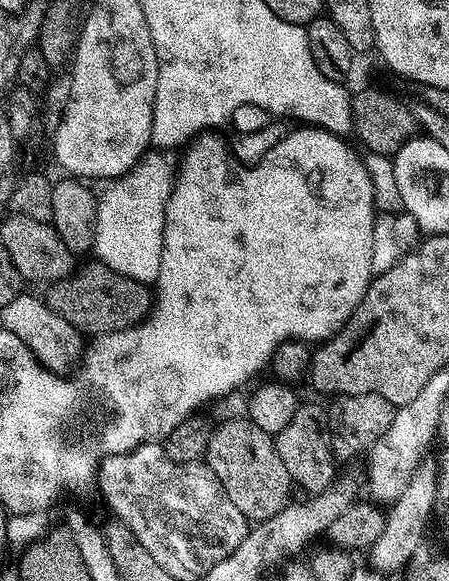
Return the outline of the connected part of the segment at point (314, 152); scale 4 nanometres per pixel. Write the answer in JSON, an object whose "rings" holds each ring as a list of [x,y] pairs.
{"rings":[[[314,126],[296,127],[296,132],[288,131],[280,136],[277,141],[265,155],[256,160],[254,164],[244,167],[243,172],[239,172],[236,176],[231,176],[231,168],[227,165],[227,156],[229,160],[229,148],[222,144],[215,137],[215,134],[207,134],[202,138],[196,139],[194,143],[186,149],[187,157],[183,160],[183,168],[181,164],[181,173],[178,175],[176,187],[171,192],[171,198],[167,203],[165,210],[165,226],[163,227],[163,253],[161,254],[161,266],[159,267],[159,278],[157,281],[157,291],[154,293],[153,302],[163,302],[163,324],[171,324],[171,332],[163,332],[163,340],[179,340],[179,384],[183,384],[187,388],[187,380],[195,380],[195,398],[198,404],[204,405],[213,396],[219,396],[235,386],[241,385],[245,380],[249,379],[254,372],[259,372],[265,366],[270,365],[271,355],[275,353],[275,348],[279,344],[283,344],[286,340],[302,340],[304,342],[322,342],[334,336],[336,332],[342,328],[343,323],[353,314],[353,310],[357,310],[357,306],[363,300],[363,295],[367,293],[367,288],[371,285],[373,279],[373,226],[375,225],[375,217],[377,215],[374,202],[373,182],[370,180],[369,170],[364,164],[364,157],[354,152],[346,143],[344,137],[335,135],[334,132],[327,132],[323,128]]]}

